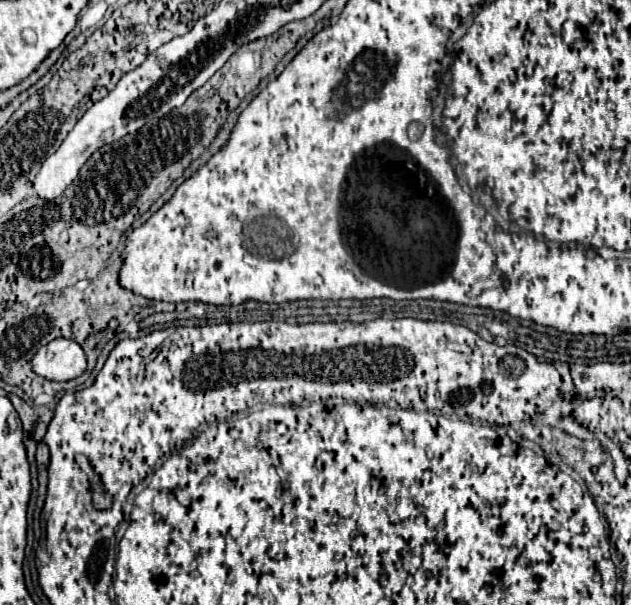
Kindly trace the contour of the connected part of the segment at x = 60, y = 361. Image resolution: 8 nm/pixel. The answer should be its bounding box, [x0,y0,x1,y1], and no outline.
[33,339,87,381]

